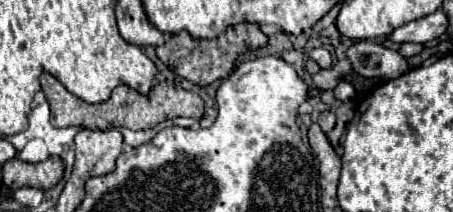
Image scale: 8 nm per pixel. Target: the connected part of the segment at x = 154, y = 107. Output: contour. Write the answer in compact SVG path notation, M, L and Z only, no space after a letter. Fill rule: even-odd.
M50 73L40 75L42 91L46 93L46 99L52 109L52 125L56 127L86 127L86 129L106 129L110 125L118 127L128 127L128 129L150 129L156 127L158 123L174 117L196 117L200 119L204 115L204 101L192 91L186 91L176 85L168 85L160 81L160 85L152 87L148 95L142 95L126 85L118 85L112 93L112 97L106 103L100 105L90 105L72 93L66 91L66 87L52 77Z

